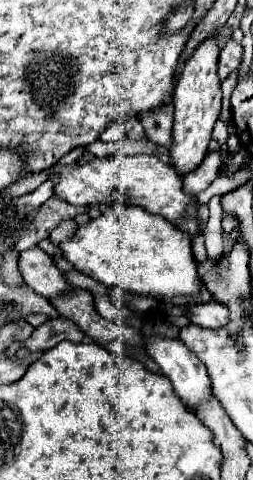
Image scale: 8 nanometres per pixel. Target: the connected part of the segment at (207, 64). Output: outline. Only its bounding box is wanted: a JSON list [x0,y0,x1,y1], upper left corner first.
[169,37,221,177]

